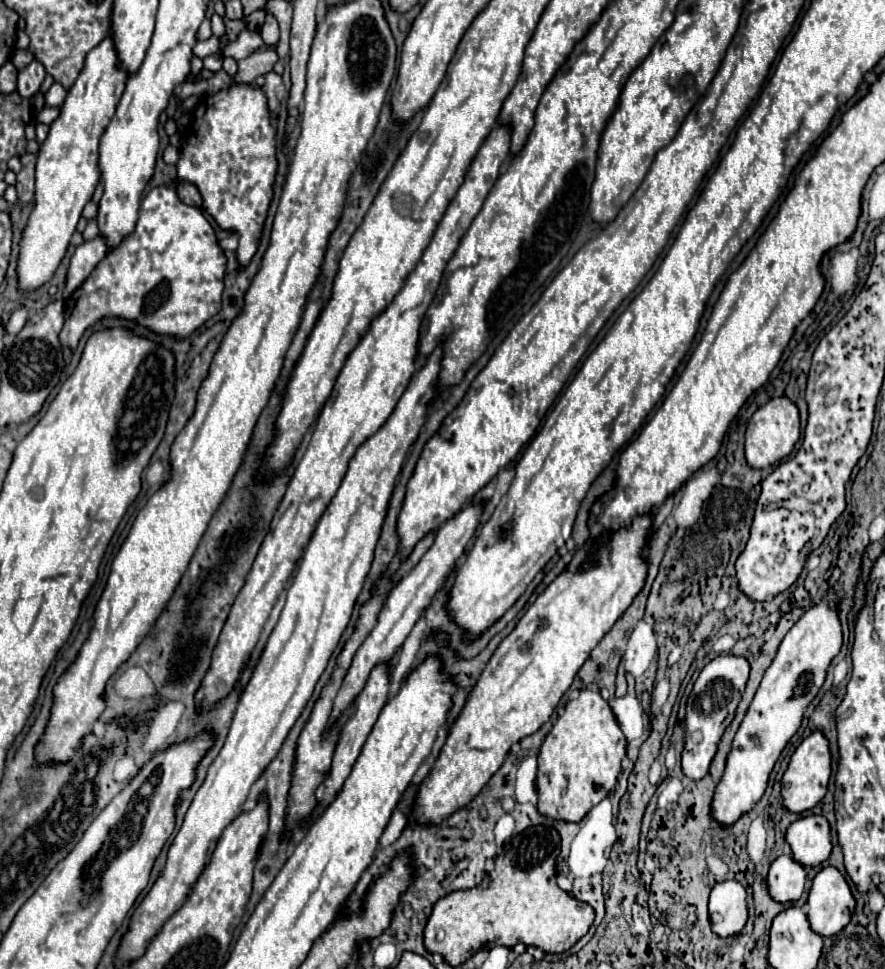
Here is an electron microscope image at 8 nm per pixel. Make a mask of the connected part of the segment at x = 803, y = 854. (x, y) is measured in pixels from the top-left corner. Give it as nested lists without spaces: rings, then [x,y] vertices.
[[[808,815],[794,821],[786,831],[792,859],[802,867],[820,865],[830,857],[830,825],[822,815]]]

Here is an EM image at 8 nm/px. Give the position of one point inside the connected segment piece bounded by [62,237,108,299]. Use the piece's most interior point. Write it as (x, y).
(83, 262)

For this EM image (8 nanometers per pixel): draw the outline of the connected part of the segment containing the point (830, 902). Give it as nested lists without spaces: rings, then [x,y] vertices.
[[[824,867],[810,885],[806,915],[820,937],[838,935],[850,921],[856,901],[844,875],[836,867]]]

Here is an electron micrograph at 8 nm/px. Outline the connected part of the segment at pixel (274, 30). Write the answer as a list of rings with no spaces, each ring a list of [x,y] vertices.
[[[268,15],[268,17],[266,17],[266,21],[264,21],[264,27],[262,27],[260,35],[262,35],[264,43],[266,43],[266,45],[270,45],[270,47],[274,47],[274,45],[278,43],[278,39],[280,39],[280,33],[278,33],[278,21],[274,19],[274,15]]]

